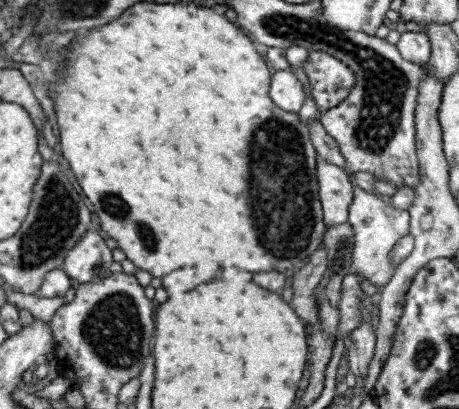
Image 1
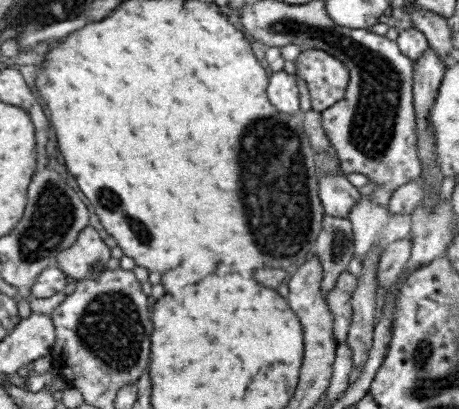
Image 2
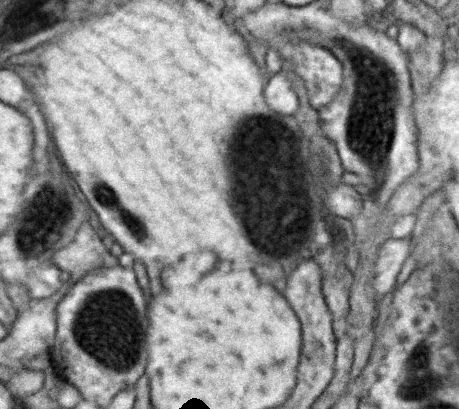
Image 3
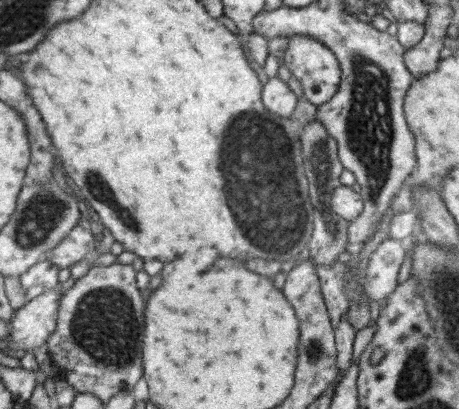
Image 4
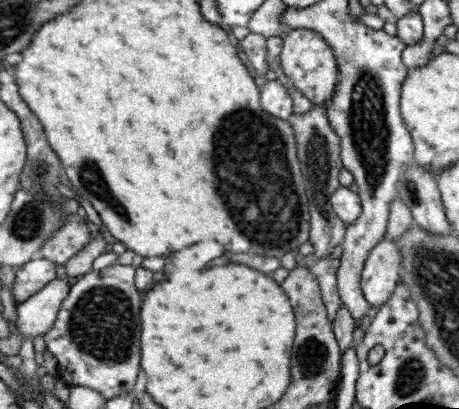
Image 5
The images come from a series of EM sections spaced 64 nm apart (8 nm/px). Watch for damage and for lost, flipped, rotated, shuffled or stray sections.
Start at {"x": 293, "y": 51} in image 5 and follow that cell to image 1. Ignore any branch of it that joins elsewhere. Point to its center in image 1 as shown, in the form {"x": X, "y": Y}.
{"x": 330, "y": 81}

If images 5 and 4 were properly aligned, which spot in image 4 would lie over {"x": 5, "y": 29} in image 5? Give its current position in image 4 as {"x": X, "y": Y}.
{"x": 5, "y": 29}

